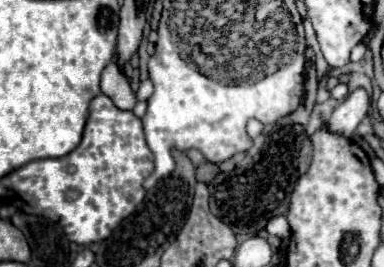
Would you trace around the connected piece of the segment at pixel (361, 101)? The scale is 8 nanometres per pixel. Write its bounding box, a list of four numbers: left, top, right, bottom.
[326,88,368,138]

